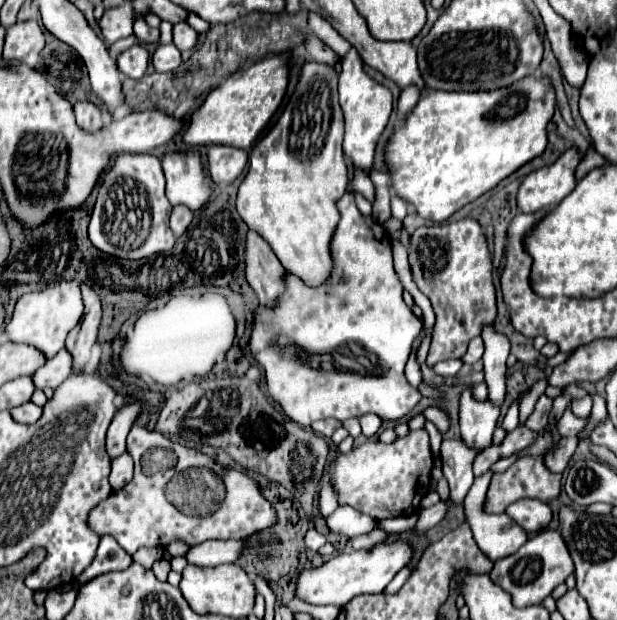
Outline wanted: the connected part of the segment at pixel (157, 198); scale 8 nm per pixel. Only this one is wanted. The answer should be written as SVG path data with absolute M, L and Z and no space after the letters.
M120 155L106 173L88 225L90 241L104 253L124 259L140 259L172 249L174 233L168 227L170 201L164 195L164 173L160 159L144 155Z

